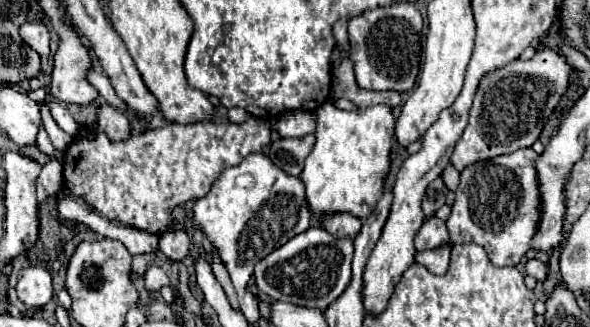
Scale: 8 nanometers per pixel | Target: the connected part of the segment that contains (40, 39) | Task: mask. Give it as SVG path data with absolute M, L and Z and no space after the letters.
M25 23L19 27L19 31L21 31L23 41L31 49L35 49L45 61L49 57L49 31L47 31L47 27L41 23Z

